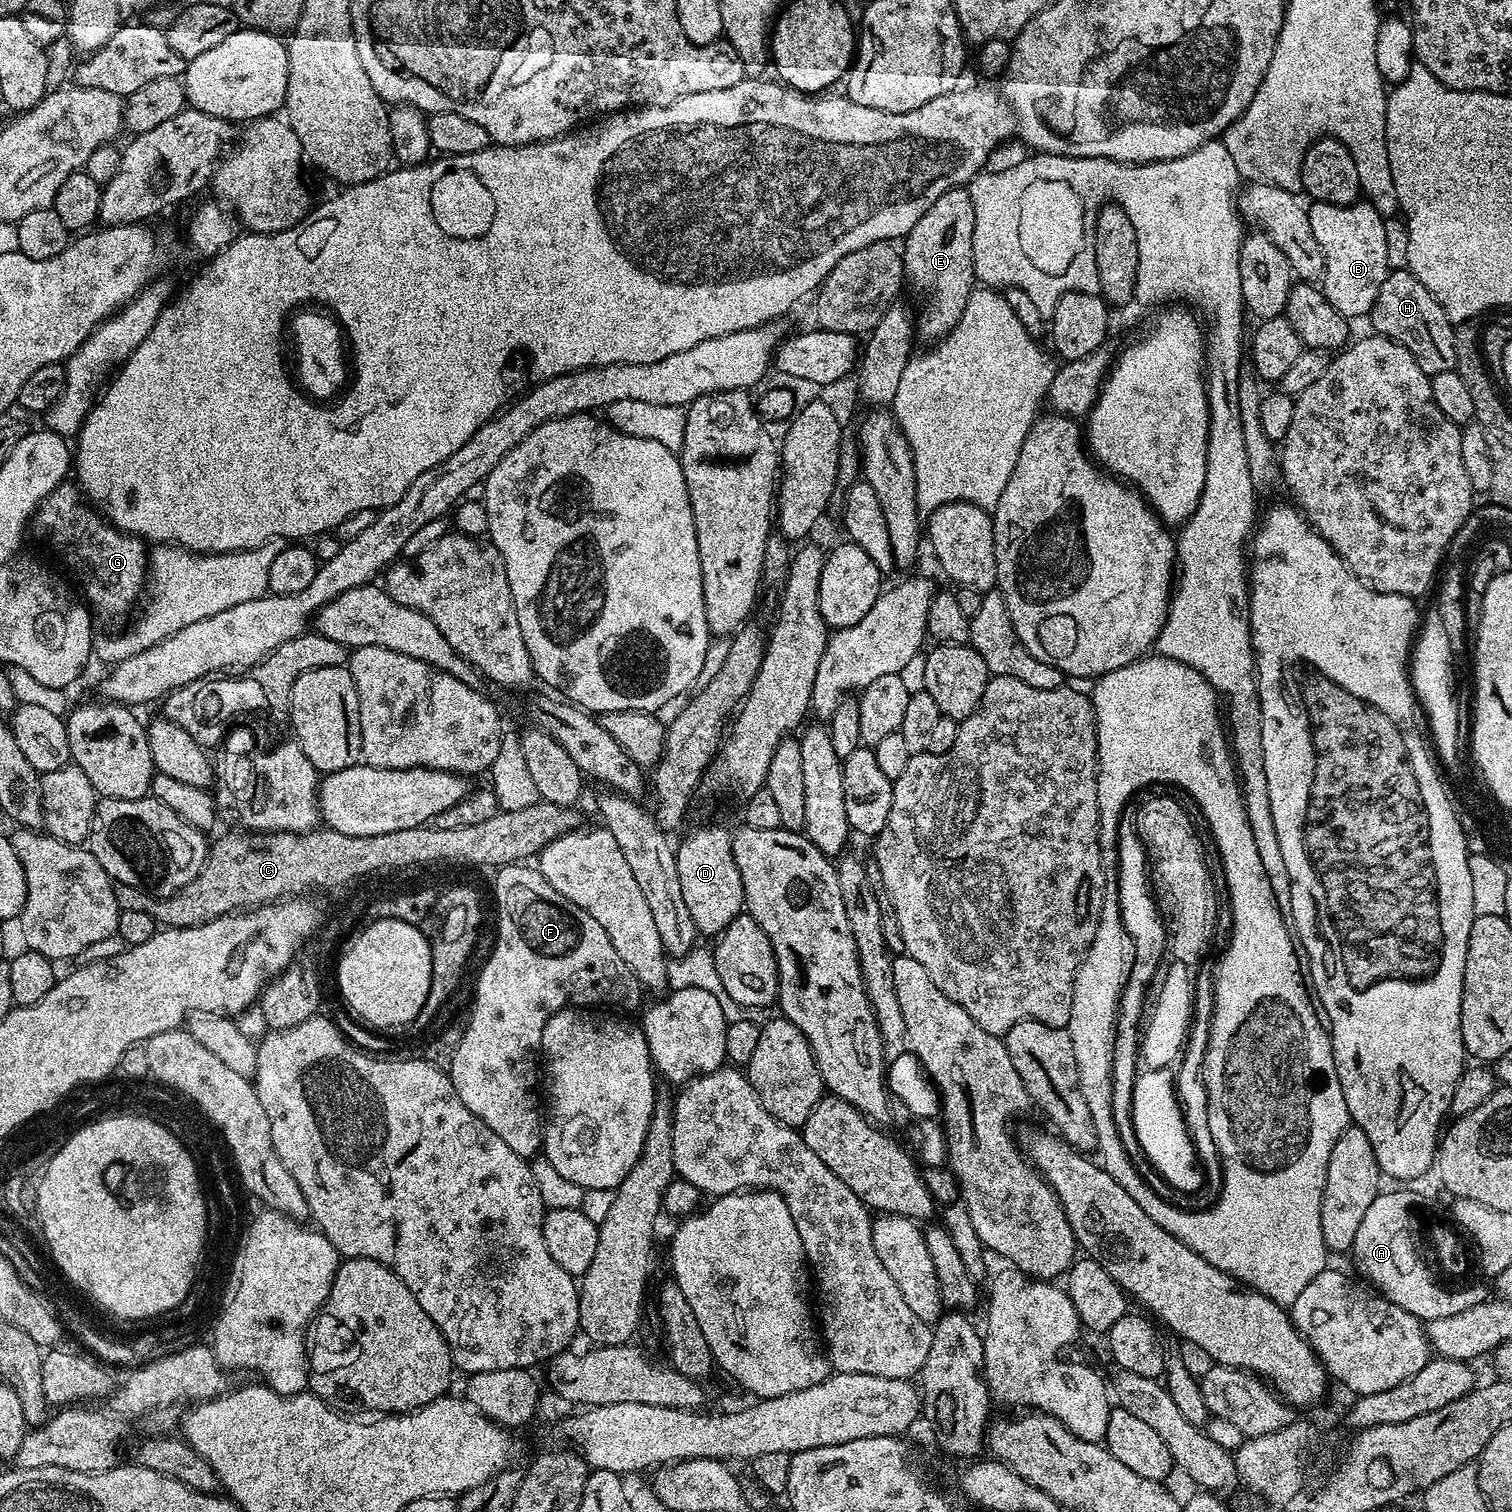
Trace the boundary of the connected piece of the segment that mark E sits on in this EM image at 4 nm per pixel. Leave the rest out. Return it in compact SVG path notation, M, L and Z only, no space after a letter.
M967 187L951 188L938 198L918 222L909 230L902 240L904 257L904 275L909 285L913 284L927 303L920 312L920 320L915 321L919 339L939 342L958 326L962 314L966 310L966 302L970 302L970 294L977 287L976 271L974 270L974 202L970 198Z

